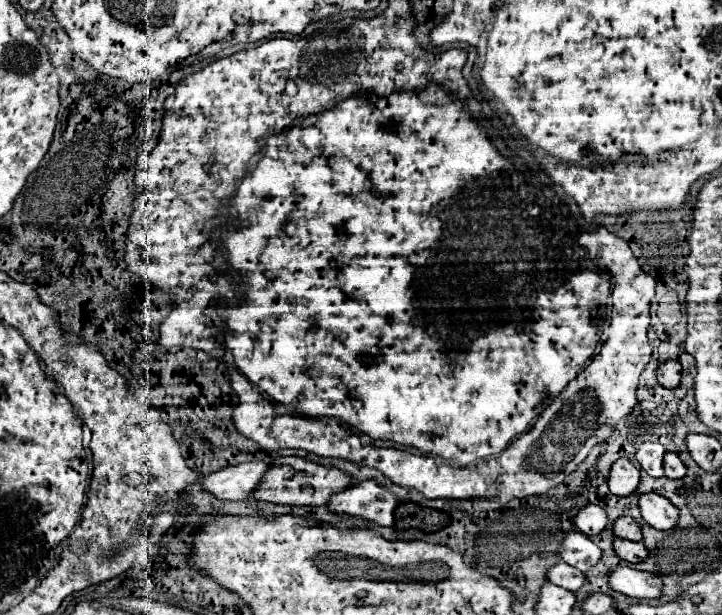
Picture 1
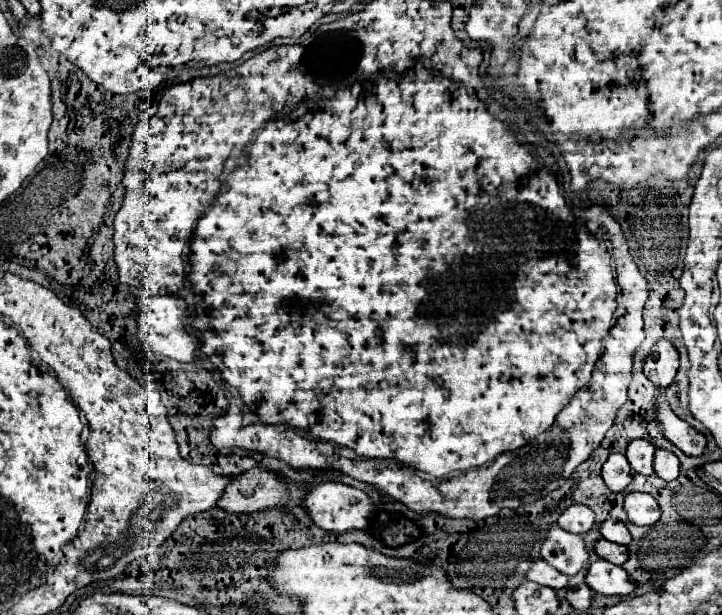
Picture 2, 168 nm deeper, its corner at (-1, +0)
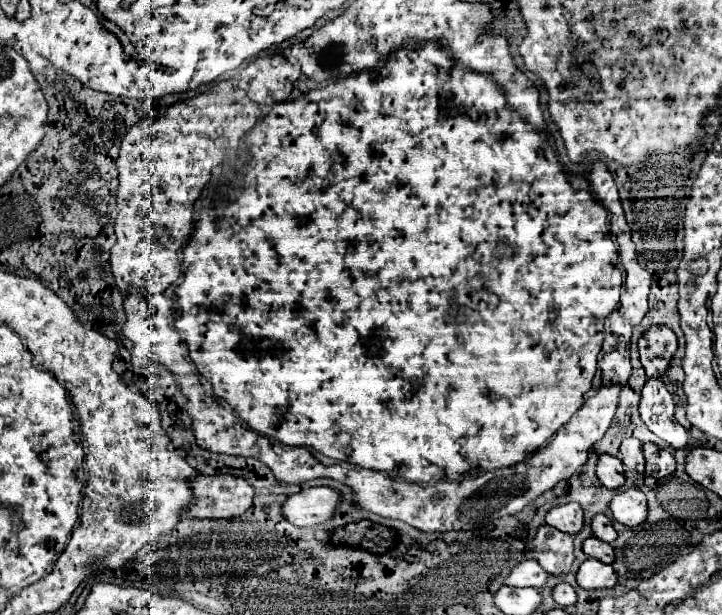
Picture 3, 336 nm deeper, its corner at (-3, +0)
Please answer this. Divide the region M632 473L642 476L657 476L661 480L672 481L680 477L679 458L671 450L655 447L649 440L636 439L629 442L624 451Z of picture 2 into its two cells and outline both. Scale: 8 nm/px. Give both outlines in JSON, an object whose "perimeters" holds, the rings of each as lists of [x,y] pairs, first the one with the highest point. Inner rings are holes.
{"perimeters":[[[[636,439],[629,442],[624,451],[632,473],[642,474],[642,476],[653,476],[653,458],[656,447],[649,440]]],[[[657,447],[653,458],[654,476],[664,481],[676,480],[682,473],[679,461],[679,458],[671,450]]]]}

